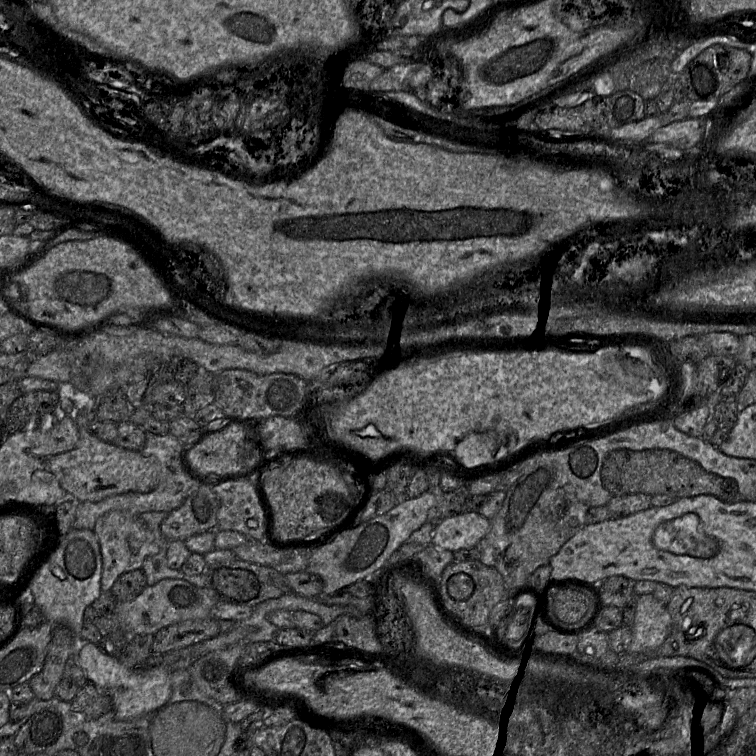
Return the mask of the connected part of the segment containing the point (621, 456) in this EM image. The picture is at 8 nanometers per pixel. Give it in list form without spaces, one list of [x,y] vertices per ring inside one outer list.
[[[668,449],[610,451],[603,460],[601,481],[612,495],[648,494],[677,498],[712,495],[723,502],[744,501],[733,480],[708,472],[697,462]]]

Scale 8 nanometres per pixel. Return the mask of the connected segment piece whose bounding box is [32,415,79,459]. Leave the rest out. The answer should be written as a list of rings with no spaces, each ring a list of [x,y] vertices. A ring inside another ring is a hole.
[[[62,415],[45,436],[45,441],[32,448],[32,454],[42,459],[73,449],[79,440],[79,427],[73,415]]]

